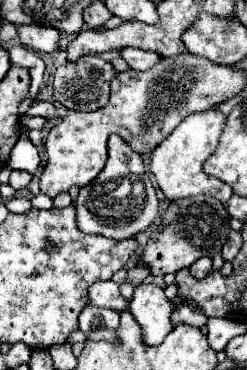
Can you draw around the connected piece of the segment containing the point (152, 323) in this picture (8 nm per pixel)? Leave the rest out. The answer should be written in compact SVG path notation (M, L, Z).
M141 283L133 289L129 311L143 329L147 345L159 345L173 329L171 313L173 303L167 299L165 289L155 283Z

